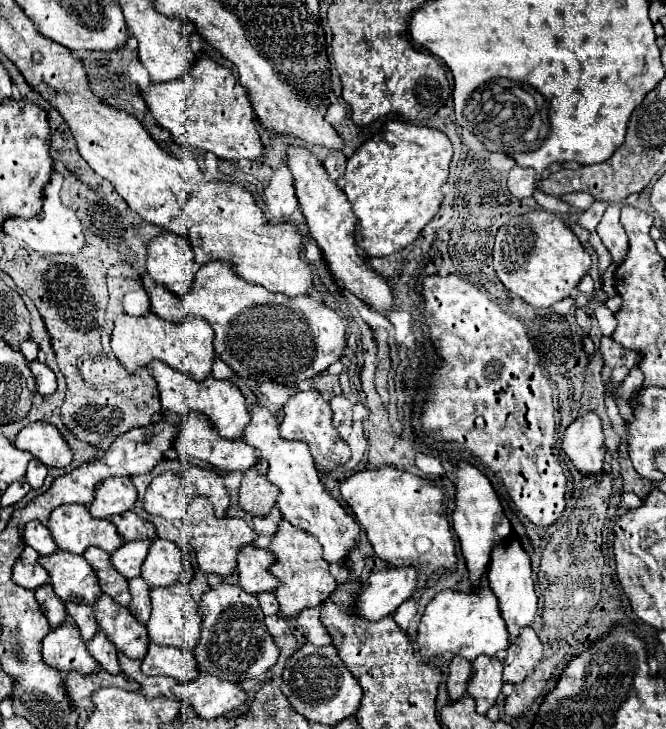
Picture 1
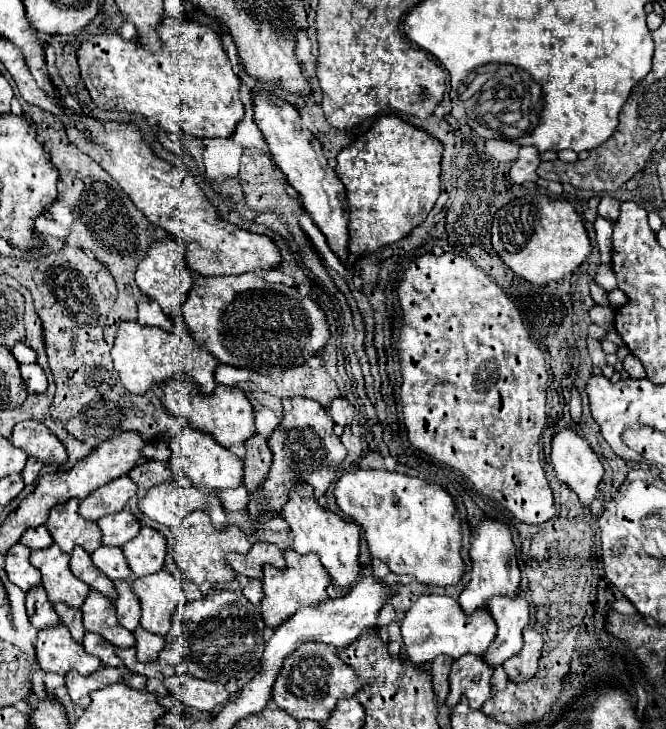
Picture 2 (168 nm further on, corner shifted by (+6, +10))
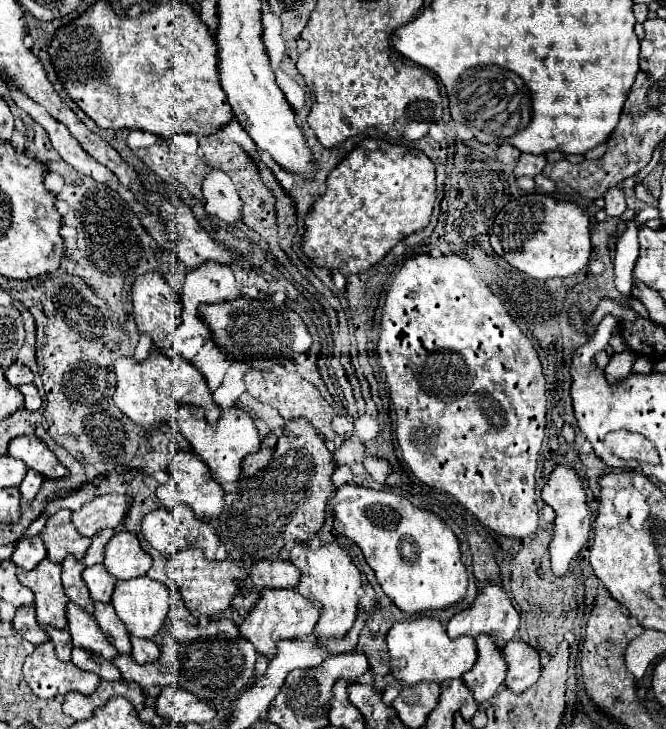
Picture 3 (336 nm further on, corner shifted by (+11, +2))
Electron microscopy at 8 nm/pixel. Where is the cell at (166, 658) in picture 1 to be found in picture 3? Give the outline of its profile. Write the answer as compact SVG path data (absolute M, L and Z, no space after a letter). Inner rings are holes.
M131 636L131 656L137 664L147 664L147 662L155 662L159 658L159 646L153 640L147 638L137 638Z

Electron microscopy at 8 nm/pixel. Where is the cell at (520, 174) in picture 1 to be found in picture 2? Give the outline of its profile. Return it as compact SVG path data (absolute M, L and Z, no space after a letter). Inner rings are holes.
M526 146L526 148L520 148L520 154L516 158L516 162L512 164L510 168L510 178L516 182L516 184L522 184L522 182L536 182L538 180L538 174L536 174L536 168L540 164L540 154L534 146Z

